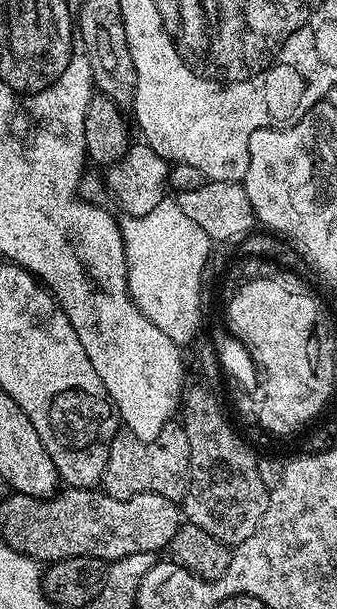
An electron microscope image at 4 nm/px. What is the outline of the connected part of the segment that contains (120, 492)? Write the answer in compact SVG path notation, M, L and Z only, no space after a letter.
M170 423L151 442L135 439L131 431L122 428L109 444L107 467L103 478L104 492L115 499L131 499L135 495L154 493L178 503L184 502L189 486L189 451L187 435L182 426Z

